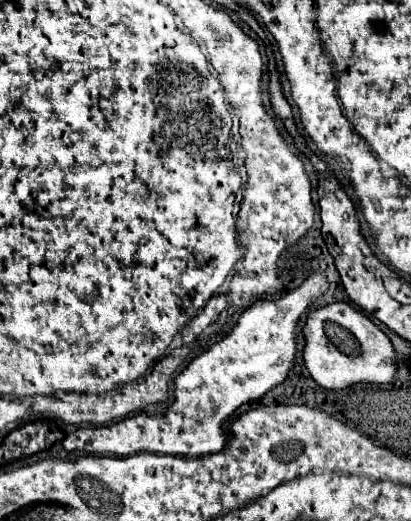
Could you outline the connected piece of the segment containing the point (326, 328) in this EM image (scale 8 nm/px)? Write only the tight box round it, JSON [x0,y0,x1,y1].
[303,302,395,390]

